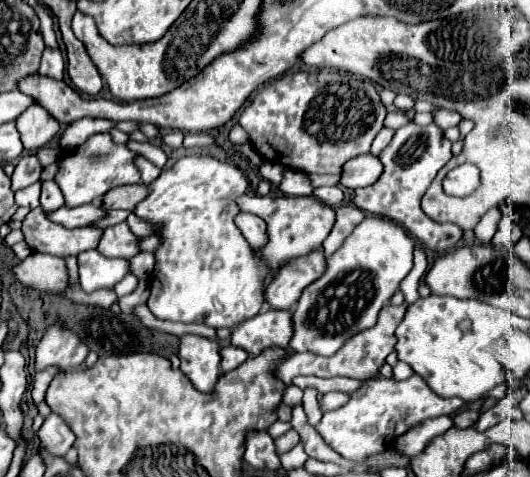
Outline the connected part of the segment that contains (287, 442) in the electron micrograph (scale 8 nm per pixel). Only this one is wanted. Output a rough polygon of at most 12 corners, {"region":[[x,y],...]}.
{"region":[[291,428],[275,440],[277,454],[299,444],[299,434]]}

